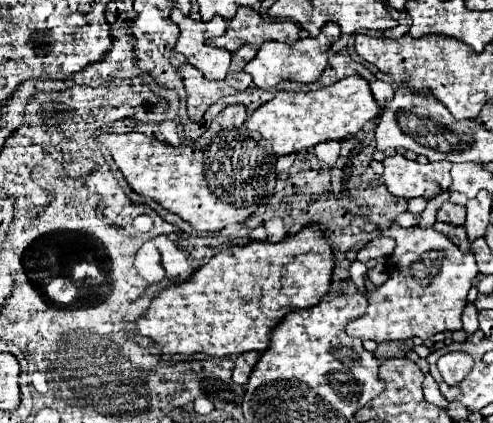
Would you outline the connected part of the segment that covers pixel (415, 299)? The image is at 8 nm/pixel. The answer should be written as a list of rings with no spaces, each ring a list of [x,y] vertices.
[[[397,221],[383,231],[395,239],[395,251],[387,259],[389,279],[373,293],[365,293],[369,307],[365,315],[345,327],[347,335],[357,339],[397,341],[397,339],[429,339],[441,331],[461,329],[461,311],[467,303],[467,293],[477,277],[475,253],[463,253],[449,237],[433,227],[401,227]]]

